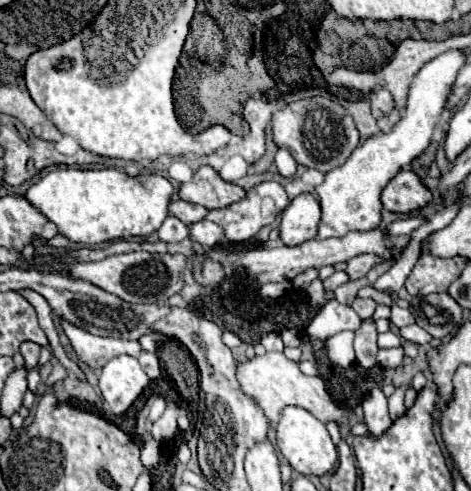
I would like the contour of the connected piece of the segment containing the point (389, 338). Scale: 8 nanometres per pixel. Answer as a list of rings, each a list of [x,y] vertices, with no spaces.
[[[385,332],[385,334],[379,334],[379,348],[397,348],[401,346],[401,338],[393,332]]]

